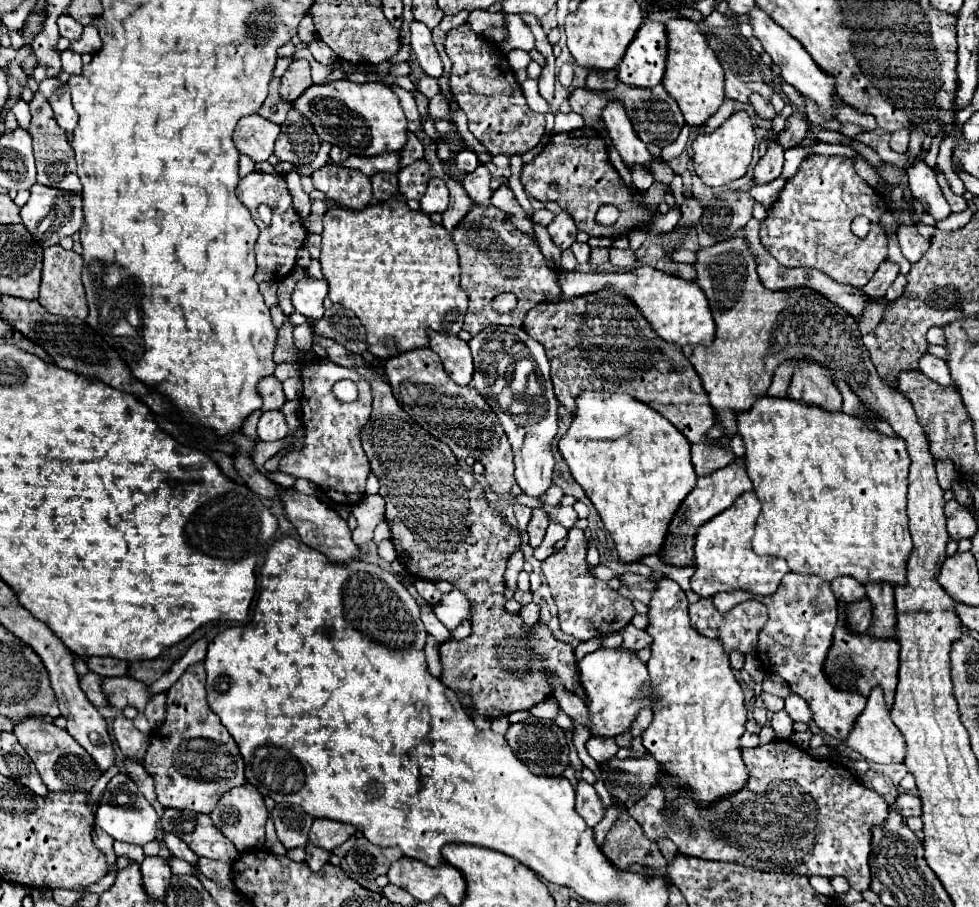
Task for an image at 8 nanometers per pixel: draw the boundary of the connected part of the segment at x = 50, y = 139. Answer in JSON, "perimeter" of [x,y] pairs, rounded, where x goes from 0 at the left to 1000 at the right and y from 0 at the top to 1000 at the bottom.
{"perimeter":[[[31,117],[33,135],[31,135],[31,148],[33,148],[33,161],[35,161],[35,174],[39,185],[39,203],[53,205],[59,209],[67,209],[74,214],[82,214],[82,196],[78,194],[78,176],[76,165],[67,152],[67,146],[57,137],[55,123],[51,117]]]}

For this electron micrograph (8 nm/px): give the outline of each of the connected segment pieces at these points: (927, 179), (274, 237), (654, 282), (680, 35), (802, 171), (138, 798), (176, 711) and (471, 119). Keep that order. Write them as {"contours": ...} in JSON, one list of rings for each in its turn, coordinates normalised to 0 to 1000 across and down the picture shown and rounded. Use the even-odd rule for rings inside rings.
{"contours":[[[[942,176],[934,179],[932,185],[927,185],[927,207],[932,216],[944,227],[944,232],[954,240],[954,243],[964,243],[972,236],[958,201],[956,201],[956,190],[948,185]]],[[[255,190],[253,194],[249,194],[243,205],[241,205],[241,216],[245,218],[245,223],[257,234],[257,240],[261,245],[261,249],[266,251],[266,260],[261,267],[261,289],[264,289],[264,298],[259,309],[266,311],[280,311],[280,309],[288,309],[290,304],[294,304],[298,300],[298,295],[302,293],[302,278],[311,271],[313,265],[313,251],[308,247],[308,240],[304,238],[304,234],[298,227],[298,218],[292,209],[292,201],[278,194],[278,192],[268,192],[268,190]],[[272,225],[278,232],[278,249],[272,249],[266,240],[264,240],[264,227]]],[[[652,293],[648,298],[641,298],[641,300],[629,300],[629,302],[594,302],[594,300],[572,300],[572,331],[568,333],[578,333],[578,331],[584,331],[588,326],[597,326],[597,324],[605,324],[605,322],[613,322],[615,318],[623,318],[625,322],[646,331],[646,335],[650,335],[654,340],[654,346],[666,357],[666,364],[676,370],[676,375],[682,375],[691,381],[701,381],[701,379],[707,379],[707,381],[725,381],[727,375],[729,375],[729,353],[727,353],[727,346],[725,346],[725,340],[723,340],[723,331],[719,329],[719,322],[715,320],[715,315],[711,311],[701,311],[697,307],[691,307],[691,304],[682,304],[666,293]]],[[[691,20],[680,24],[682,35],[682,66],[678,77],[678,97],[691,110],[703,139],[719,137],[740,112],[740,77],[731,60],[721,49],[721,42],[707,33],[707,22]]],[[[827,170],[819,176],[815,190],[803,198],[795,221],[784,229],[784,238],[776,247],[776,265],[799,293],[829,293],[858,313],[880,318],[889,311],[897,293],[907,287],[907,262],[897,247],[897,240],[903,234],[907,234],[907,221],[874,192],[872,179],[868,174]],[[874,238],[885,238],[891,247],[889,258],[883,265],[874,262],[868,254],[868,247]]],[[[118,853],[106,871],[104,886],[98,895],[98,911],[102,911],[116,926],[147,933],[149,928],[159,926],[161,900],[159,900],[159,893],[155,891],[155,886],[145,878],[141,867],[133,860],[133,856],[131,853]]],[[[208,730],[192,734],[170,767],[170,794],[153,809],[147,847],[157,858],[159,878],[168,891],[192,891],[215,897],[227,875],[249,864],[251,858],[241,818],[210,776]]],[[[474,26],[458,37],[454,51],[462,66],[460,99],[464,110],[472,117],[484,152],[492,157],[503,172],[525,172],[543,165],[558,146],[558,130],[539,119],[533,97],[509,49],[488,40],[478,26]]]]}

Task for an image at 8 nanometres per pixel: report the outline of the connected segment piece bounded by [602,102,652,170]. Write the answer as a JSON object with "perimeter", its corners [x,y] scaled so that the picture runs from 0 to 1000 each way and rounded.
{"perimeter":[[[633,112],[621,115],[617,119],[615,130],[617,130],[617,137],[623,146],[625,159],[631,165],[639,185],[646,187],[650,181],[658,181],[662,176],[666,176],[664,168],[660,165],[660,159],[650,150],[648,141],[639,128],[639,121],[635,119]]]}

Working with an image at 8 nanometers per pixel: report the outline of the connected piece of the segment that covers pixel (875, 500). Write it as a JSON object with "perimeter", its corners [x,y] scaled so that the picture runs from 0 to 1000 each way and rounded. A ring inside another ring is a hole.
{"perimeter":[[[778,437],[772,441],[772,445],[768,448],[766,454],[752,456],[752,463],[754,463],[754,479],[758,481],[760,492],[762,492],[762,503],[760,503],[762,520],[766,525],[766,529],[770,531],[770,542],[772,542],[774,551],[780,558],[772,573],[772,584],[770,584],[770,593],[768,593],[768,604],[772,611],[801,615],[807,624],[807,631],[831,633],[831,635],[838,635],[842,642],[850,642],[856,635],[870,635],[878,644],[887,644],[887,642],[893,642],[893,644],[907,642],[911,646],[925,644],[925,617],[930,615],[930,609],[932,609],[932,593],[927,587],[927,569],[925,569],[930,503],[925,498],[921,483],[917,483],[917,481],[909,483],[909,481],[899,479],[897,474],[893,476],[883,463],[878,463],[874,459],[866,459],[862,454],[848,456],[848,454],[842,454],[840,450],[819,448],[807,439]]]}

